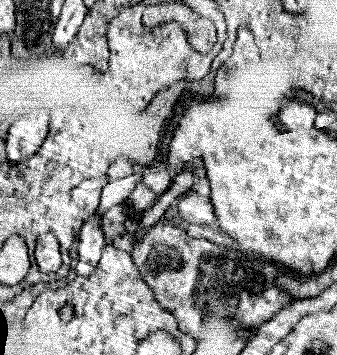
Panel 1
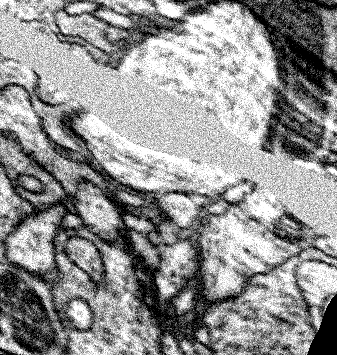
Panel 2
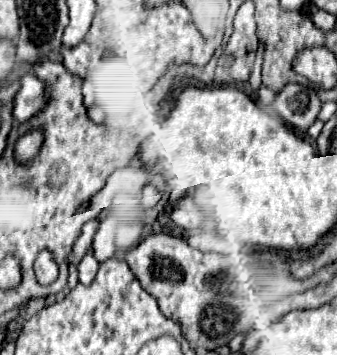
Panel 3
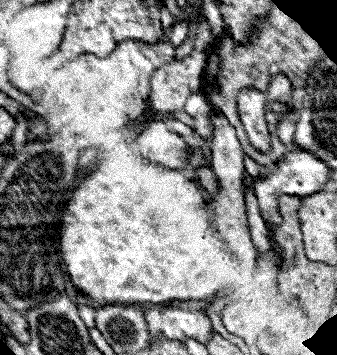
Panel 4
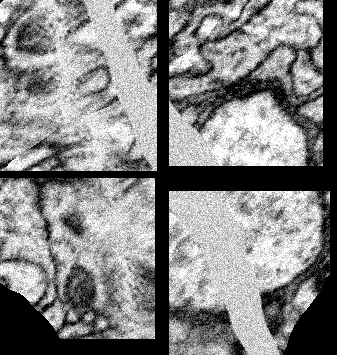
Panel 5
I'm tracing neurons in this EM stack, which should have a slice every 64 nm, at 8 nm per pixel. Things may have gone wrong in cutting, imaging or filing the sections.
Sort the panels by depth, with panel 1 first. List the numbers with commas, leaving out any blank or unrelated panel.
1, 3, 5, 2, 4

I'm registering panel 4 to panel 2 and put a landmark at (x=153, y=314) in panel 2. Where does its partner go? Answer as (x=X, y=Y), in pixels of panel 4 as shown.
(x=207, y=64)

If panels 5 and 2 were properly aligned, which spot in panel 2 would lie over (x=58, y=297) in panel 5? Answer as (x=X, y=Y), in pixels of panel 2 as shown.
(x=312, y=248)

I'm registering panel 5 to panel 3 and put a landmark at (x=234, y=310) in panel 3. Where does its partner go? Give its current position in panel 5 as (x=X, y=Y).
(x=97, y=296)

